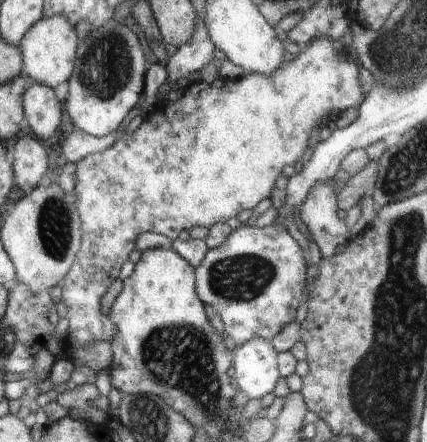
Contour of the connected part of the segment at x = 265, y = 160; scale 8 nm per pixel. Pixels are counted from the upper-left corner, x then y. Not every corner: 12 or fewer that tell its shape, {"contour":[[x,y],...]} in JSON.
{"contour":[[345,41],[157,96],[75,163],[74,360],[135,240],[270,198],[363,102]]}

